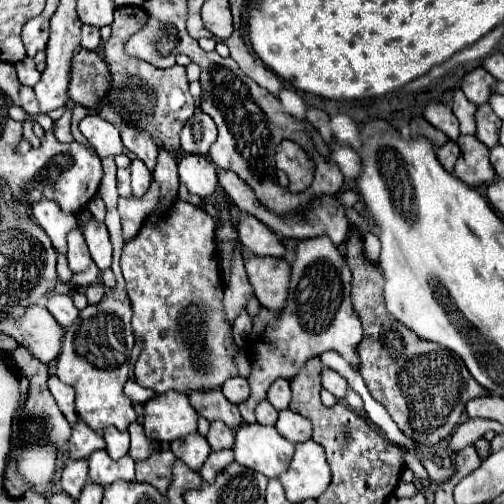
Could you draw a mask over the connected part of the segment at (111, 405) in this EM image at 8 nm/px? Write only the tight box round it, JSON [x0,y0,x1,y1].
[57,274,137,432]

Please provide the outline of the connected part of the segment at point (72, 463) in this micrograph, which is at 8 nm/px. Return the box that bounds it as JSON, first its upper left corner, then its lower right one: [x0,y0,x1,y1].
[61,460,89,500]

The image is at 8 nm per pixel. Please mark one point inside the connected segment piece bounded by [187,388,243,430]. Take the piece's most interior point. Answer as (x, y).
(213, 405)

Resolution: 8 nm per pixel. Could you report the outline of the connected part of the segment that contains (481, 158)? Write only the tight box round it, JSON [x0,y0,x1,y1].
[455,136,497,186]

